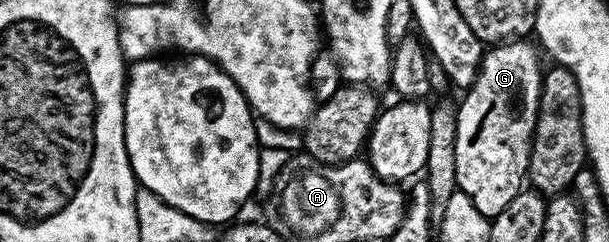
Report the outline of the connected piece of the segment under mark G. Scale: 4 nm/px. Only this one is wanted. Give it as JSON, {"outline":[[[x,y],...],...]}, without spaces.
{"outline":[[[516,38],[488,47],[475,81],[466,89],[467,97],[457,104],[455,187],[469,194],[473,206],[489,218],[501,214],[516,194],[524,191],[527,180],[545,71],[544,65],[539,65],[540,49],[527,43],[531,42]]]}

